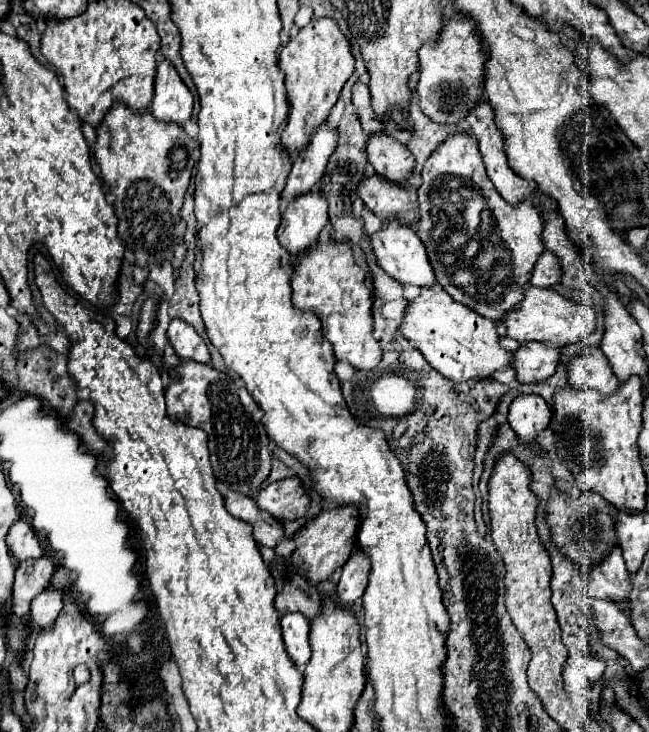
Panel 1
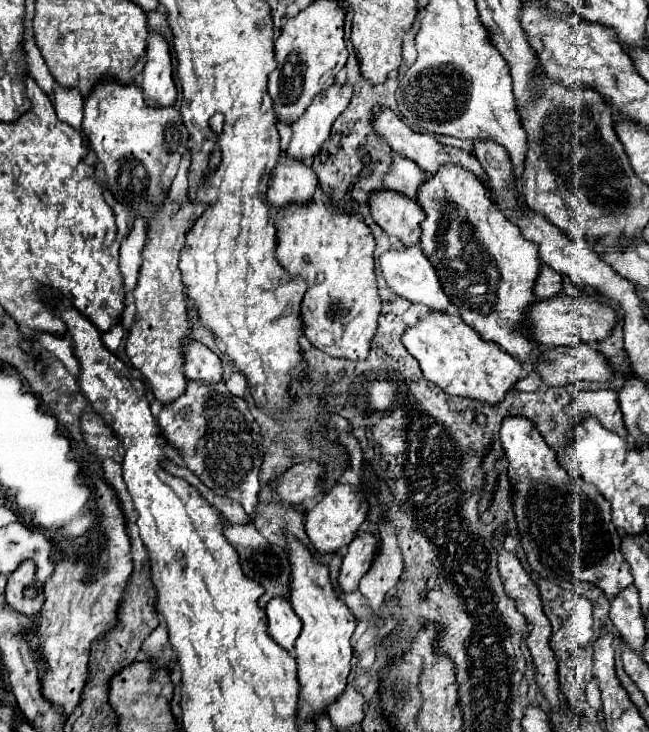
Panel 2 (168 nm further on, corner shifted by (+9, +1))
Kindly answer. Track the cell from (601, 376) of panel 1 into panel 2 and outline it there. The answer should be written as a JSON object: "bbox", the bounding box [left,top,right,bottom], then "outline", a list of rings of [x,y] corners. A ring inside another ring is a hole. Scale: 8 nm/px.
{"bbox":[574,389,626,433],"outline":[[[596,389],[596,391],[576,391],[574,393],[574,405],[578,411],[586,415],[594,415],[602,421],[602,425],[608,425],[608,429],[620,429],[626,433],[622,423],[622,411],[616,401],[616,393],[612,389]]]}

